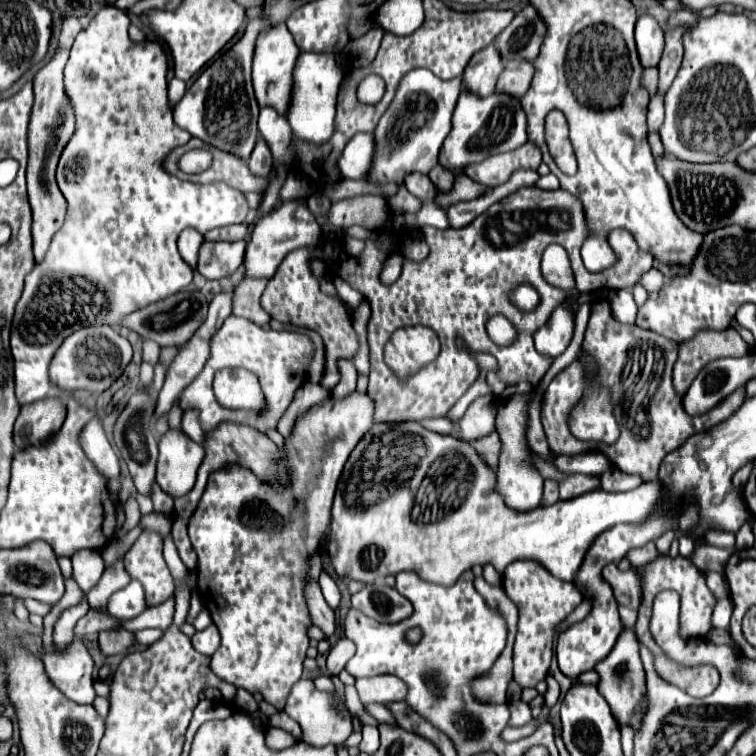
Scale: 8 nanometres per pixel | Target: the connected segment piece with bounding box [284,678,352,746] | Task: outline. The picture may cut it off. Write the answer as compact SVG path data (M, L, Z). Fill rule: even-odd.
M302 678L302 680L298 680L292 686L292 692L290 692L288 700L286 700L284 712L302 726L302 730L304 730L304 734L306 734L308 740L314 740L314 742L322 740L322 746L326 746L326 744L338 746L338 744L342 744L352 734L352 720L342 718L336 712L336 708L334 708L332 696L326 694L326 692L316 690L314 682L308 680L308 678Z

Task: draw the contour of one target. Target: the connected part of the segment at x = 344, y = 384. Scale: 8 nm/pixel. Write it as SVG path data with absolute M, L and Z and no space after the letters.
M338 360L338 370L340 370L340 382L336 384L336 388L332 390L334 398L344 398L348 396L348 392L356 390L356 368L352 362L348 360Z

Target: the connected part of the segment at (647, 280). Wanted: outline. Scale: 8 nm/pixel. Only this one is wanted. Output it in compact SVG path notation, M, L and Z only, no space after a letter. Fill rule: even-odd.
M652 268L650 272L646 272L646 274L638 280L638 284L642 284L648 294L660 292L660 290L664 288L664 276L662 276L662 272L658 272L656 268Z

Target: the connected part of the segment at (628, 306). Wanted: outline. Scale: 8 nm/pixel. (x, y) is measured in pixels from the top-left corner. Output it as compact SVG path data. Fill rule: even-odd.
M614 290L614 292L610 292L608 302L610 302L612 318L616 322L620 322L620 324L634 324L638 306L636 306L630 290Z

